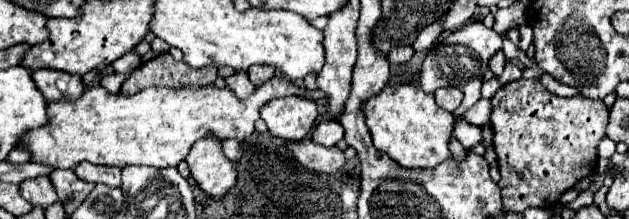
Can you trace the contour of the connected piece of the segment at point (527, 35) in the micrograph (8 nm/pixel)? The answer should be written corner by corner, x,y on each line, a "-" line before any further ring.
523,23
518,27
518,31
521,39
518,47
523,51
527,51
530,44
533,42
533,29
531,29
531,25
528,23

